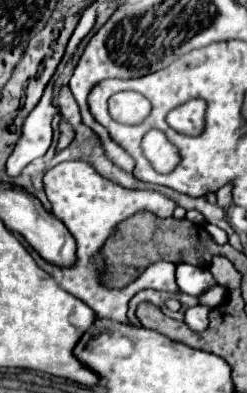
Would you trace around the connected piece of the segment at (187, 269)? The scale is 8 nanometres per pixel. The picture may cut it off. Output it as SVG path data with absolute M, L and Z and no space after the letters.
M177 264L177 286L189 296L203 296L209 288L213 288L217 282L213 280L213 274L207 268L191 266L191 264Z

